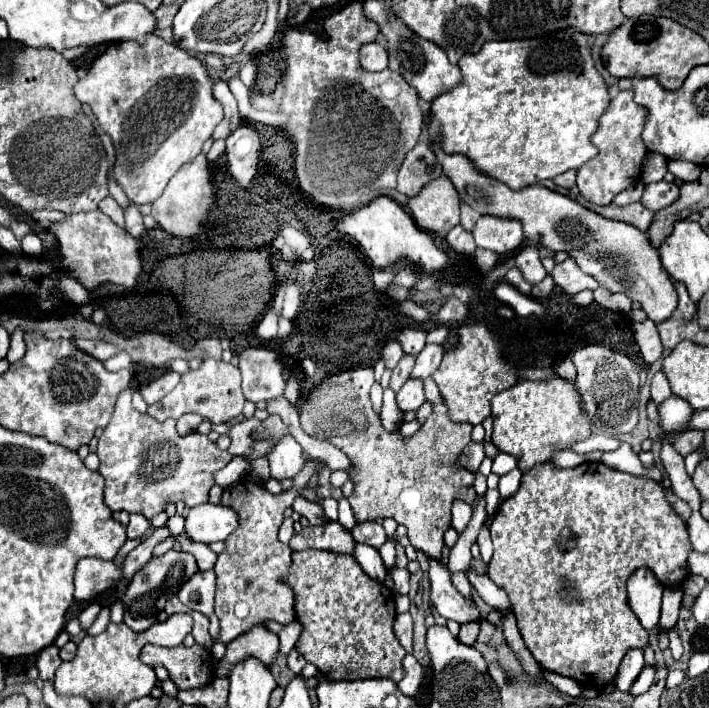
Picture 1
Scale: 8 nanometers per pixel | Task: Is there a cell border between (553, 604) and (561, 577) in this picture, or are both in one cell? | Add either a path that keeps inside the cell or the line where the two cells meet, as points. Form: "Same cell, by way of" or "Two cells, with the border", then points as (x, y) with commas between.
Same cell, by way of (552, 590)

